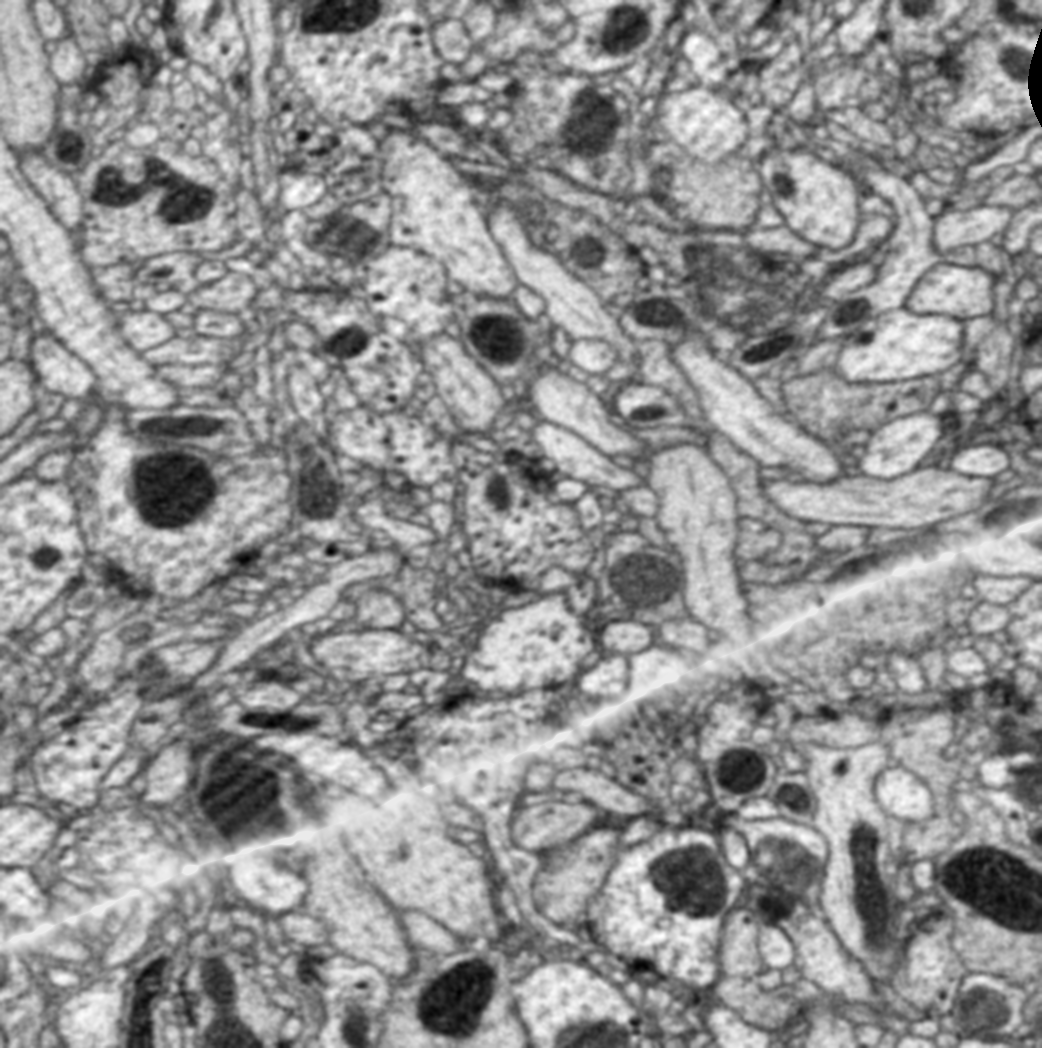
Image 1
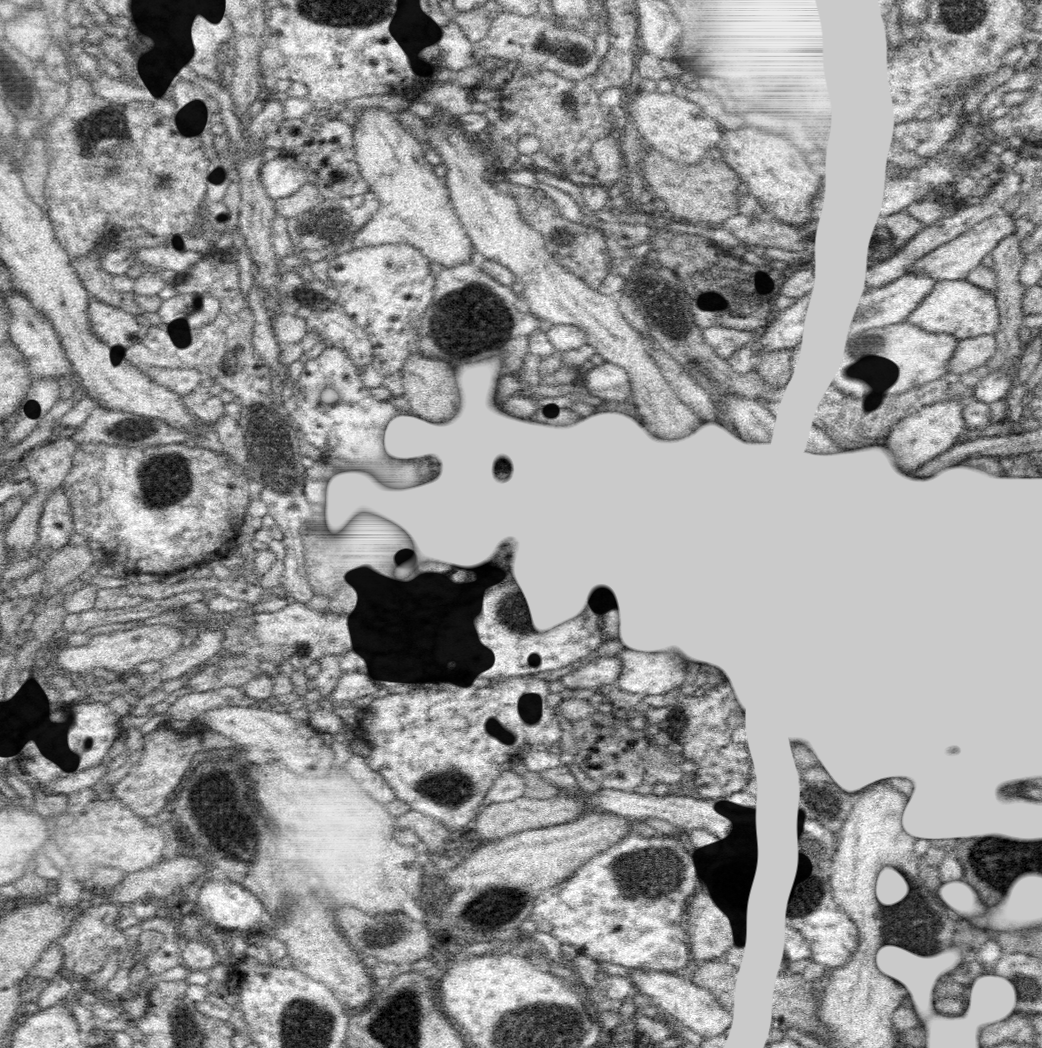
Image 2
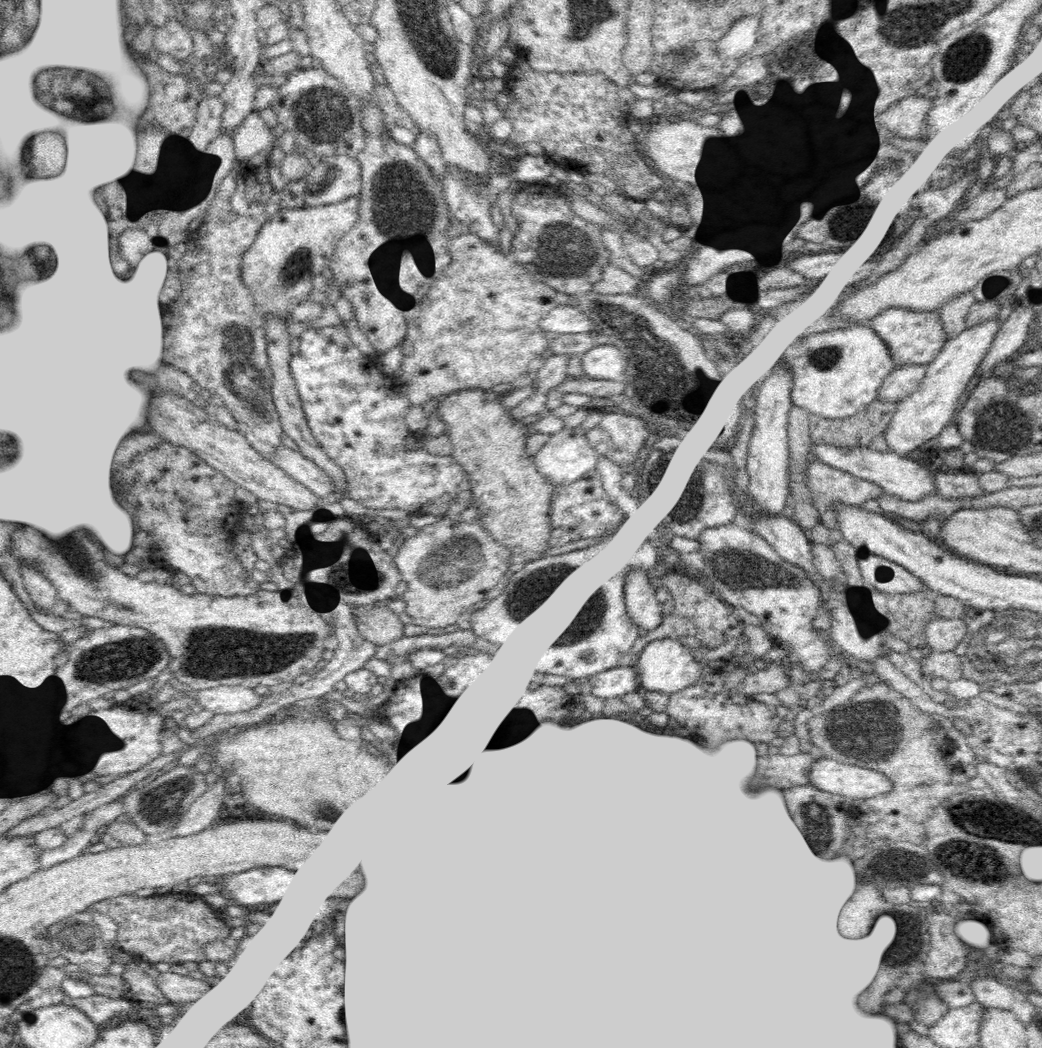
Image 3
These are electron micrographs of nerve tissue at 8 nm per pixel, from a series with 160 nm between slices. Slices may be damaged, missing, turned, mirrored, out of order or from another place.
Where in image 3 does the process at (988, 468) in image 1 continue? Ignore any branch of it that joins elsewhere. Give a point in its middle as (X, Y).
(906, 480)

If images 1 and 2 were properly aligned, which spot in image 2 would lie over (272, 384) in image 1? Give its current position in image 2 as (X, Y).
(245, 384)

